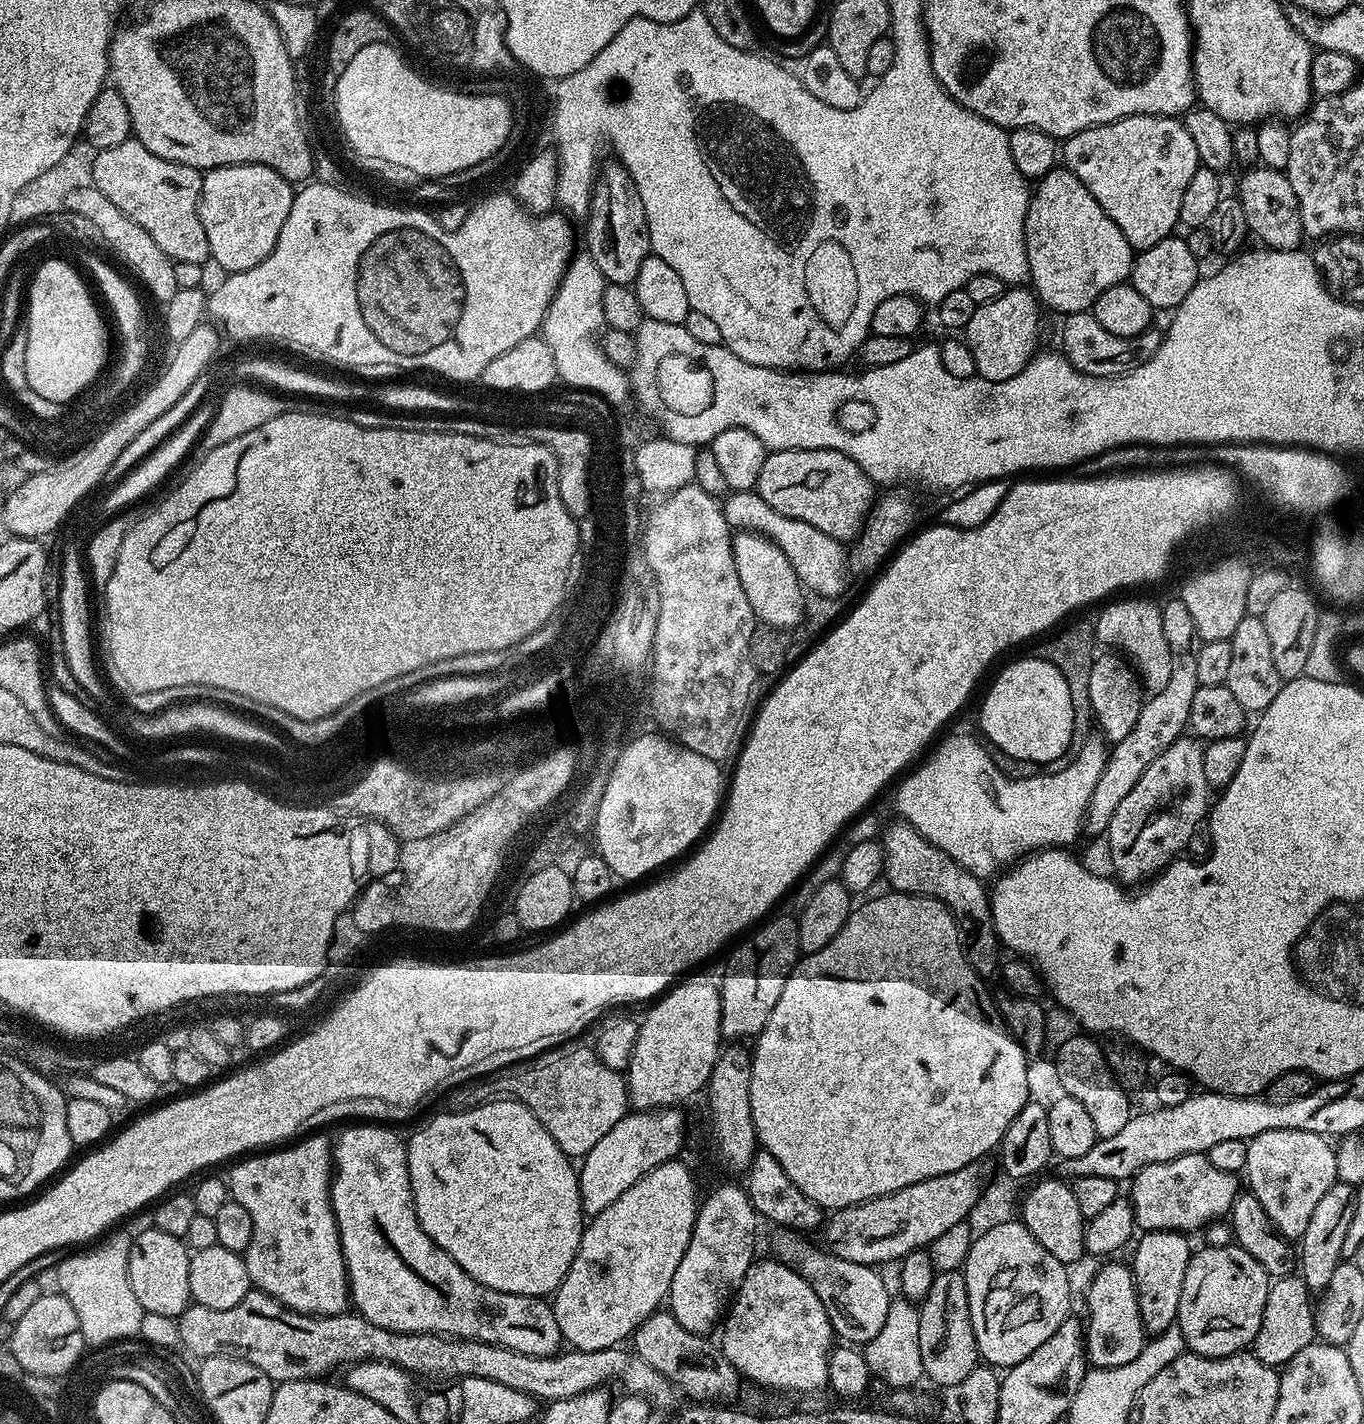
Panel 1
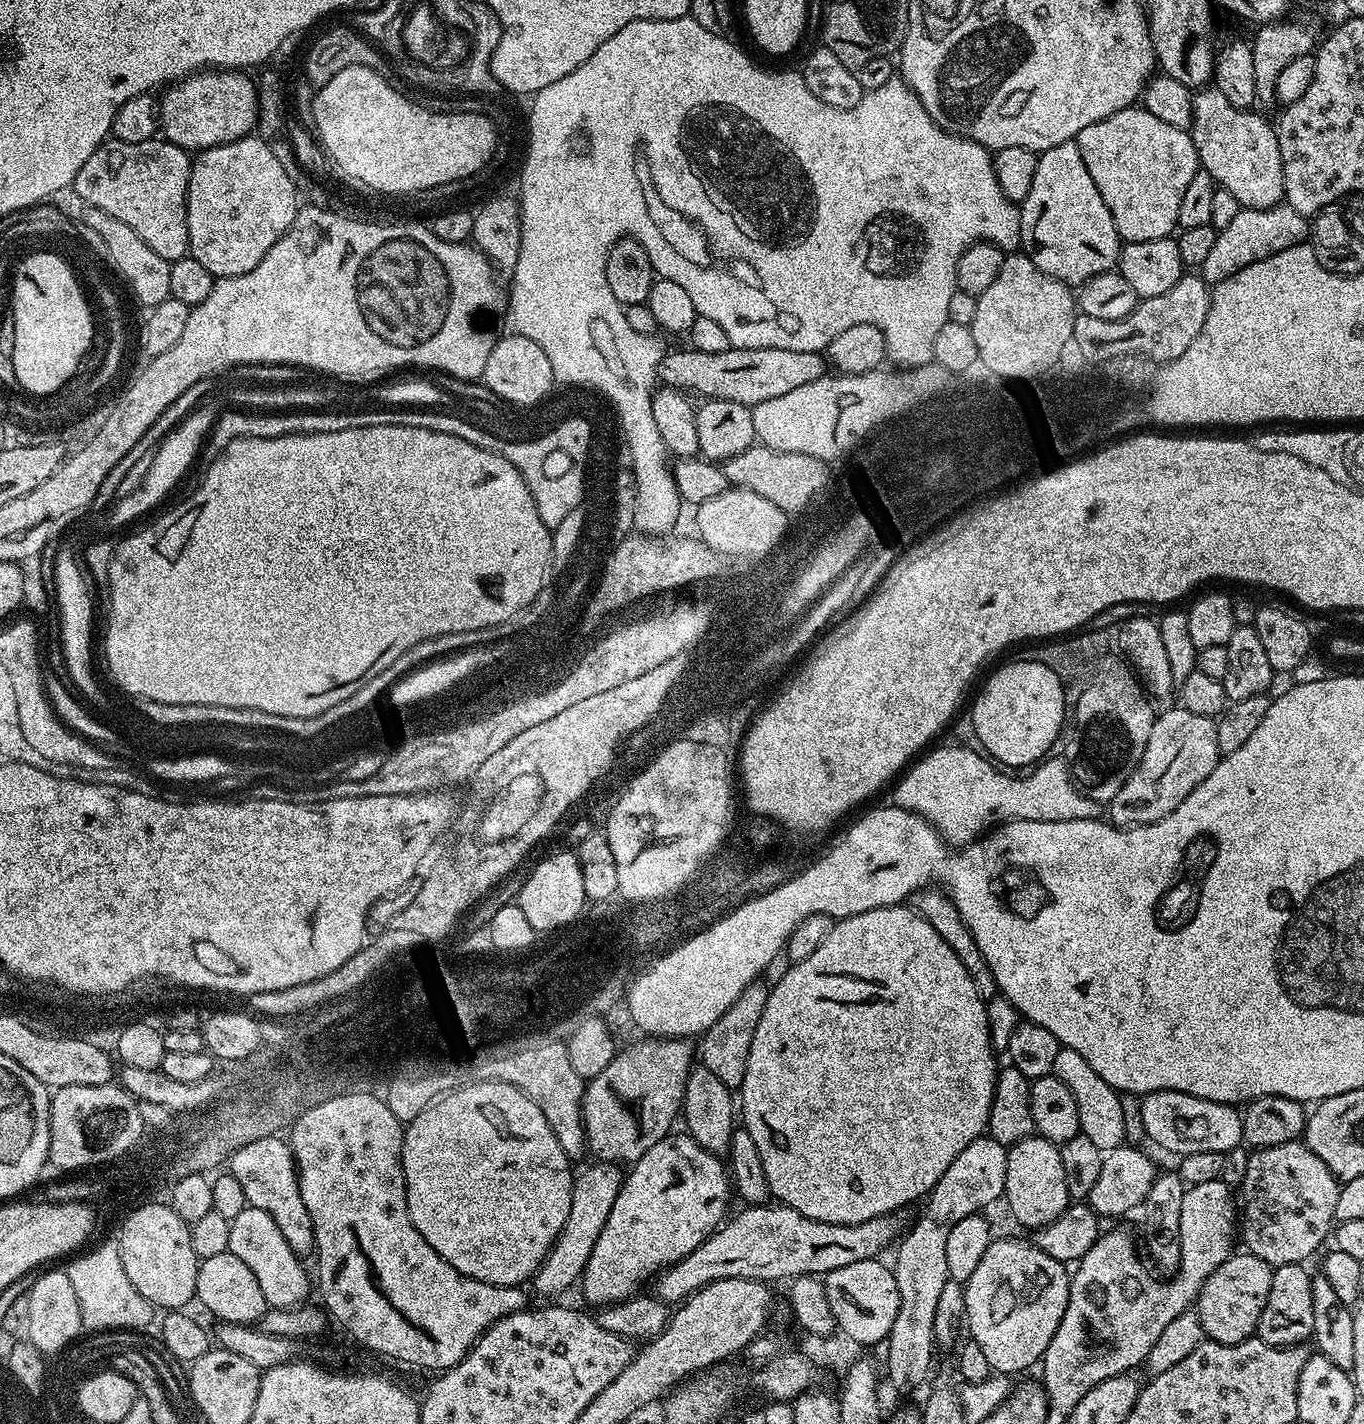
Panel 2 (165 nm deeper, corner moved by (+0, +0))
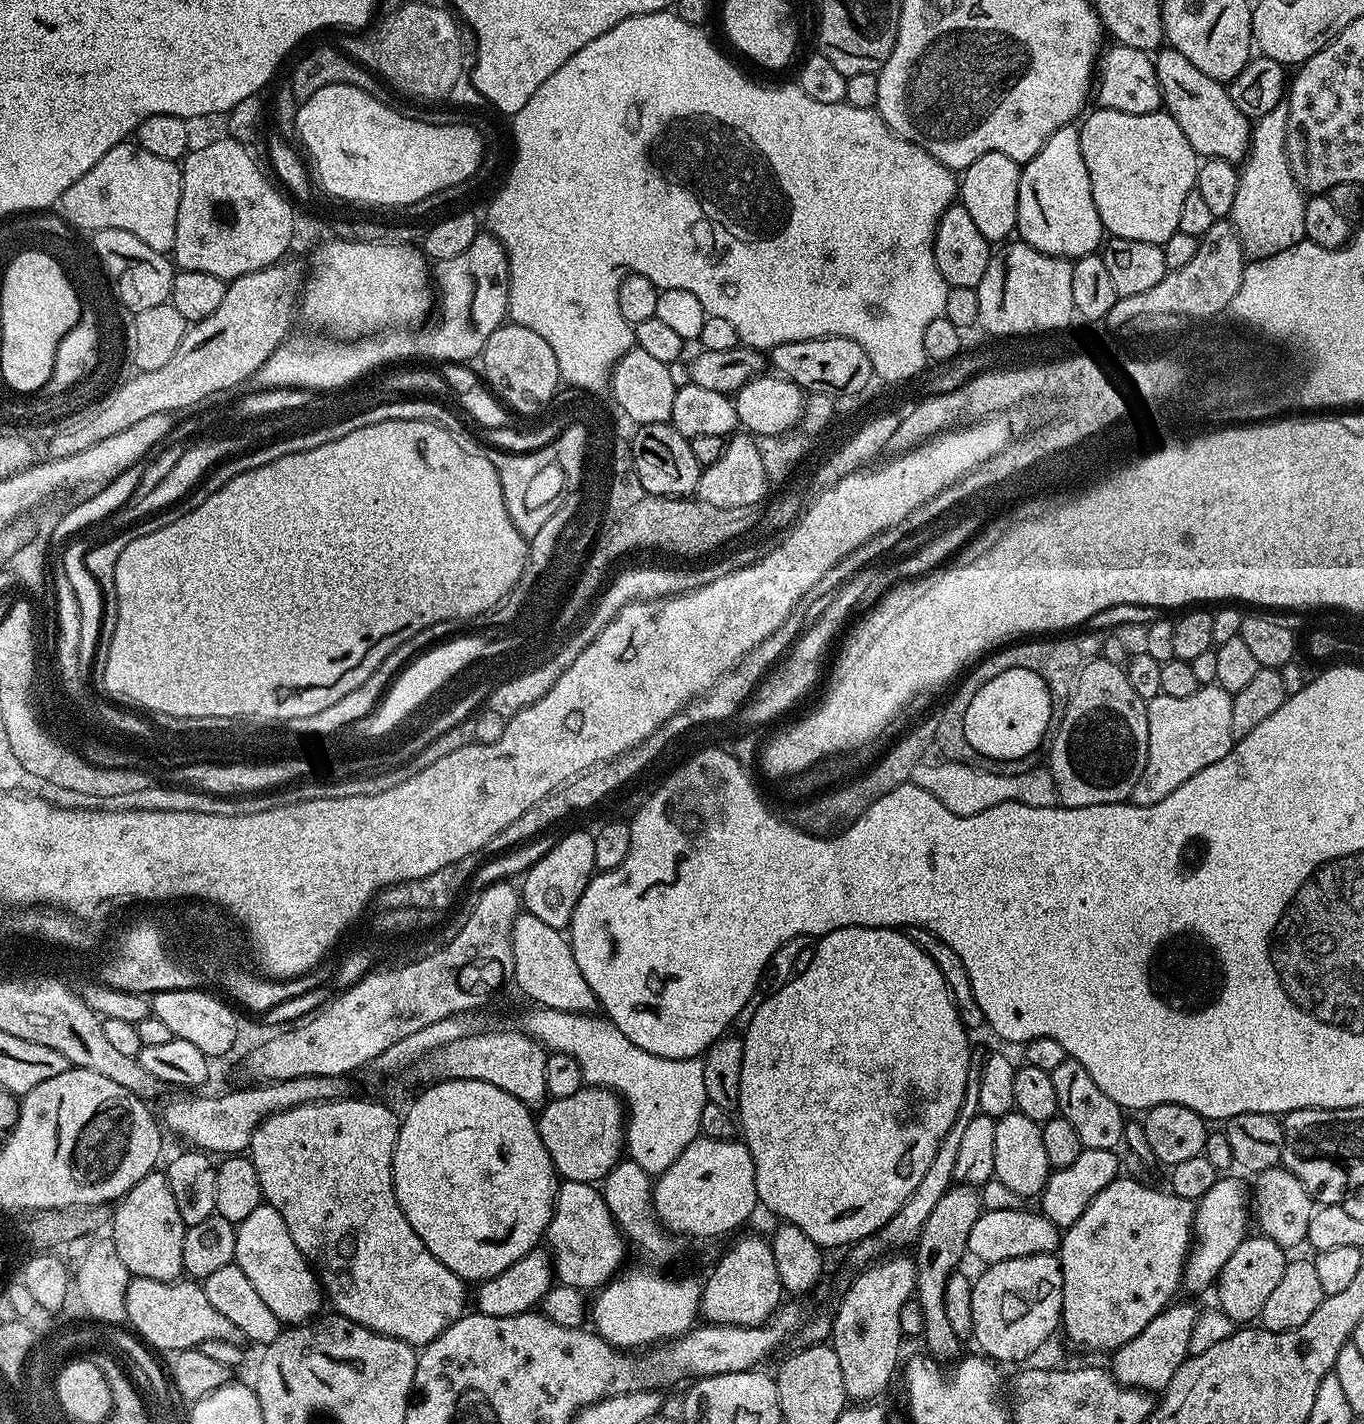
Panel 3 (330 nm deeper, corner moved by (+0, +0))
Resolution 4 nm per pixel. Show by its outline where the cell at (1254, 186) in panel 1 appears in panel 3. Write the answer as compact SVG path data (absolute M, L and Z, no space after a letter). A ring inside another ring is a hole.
M1164 46L1155 53L1156 73L1164 95L1163 107L1169 116L1182 126L1186 142L1200 158L1222 158L1239 165L1248 155L1248 144L1252 140L1252 124L1230 98L1227 87L1221 81L1202 74L1186 54L1176 48Z

